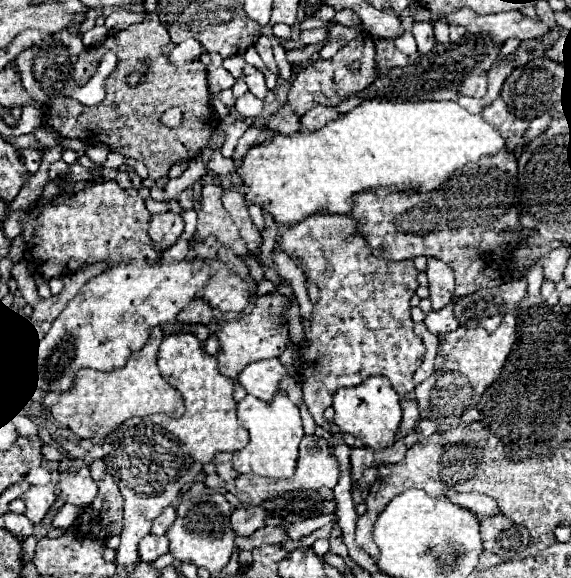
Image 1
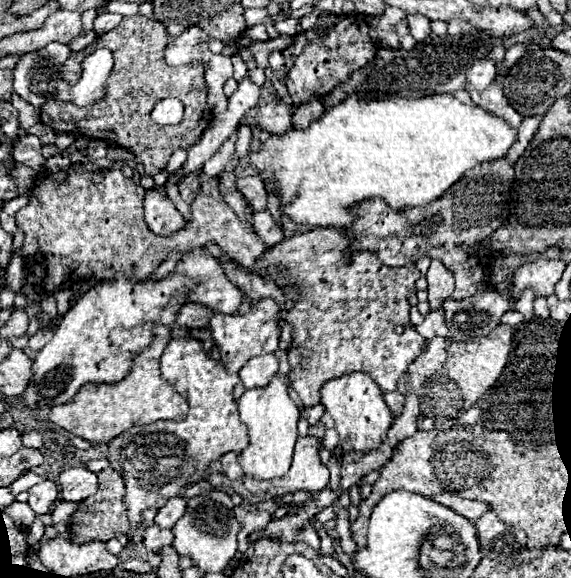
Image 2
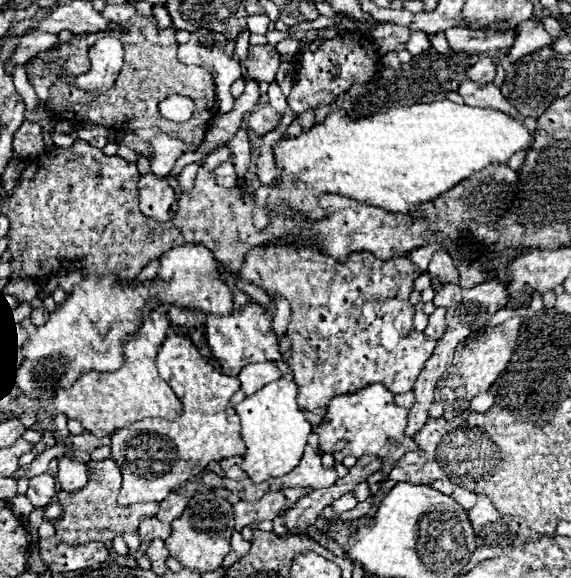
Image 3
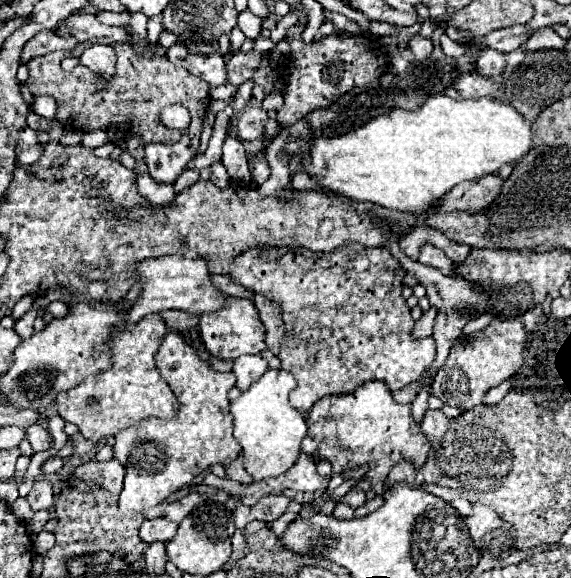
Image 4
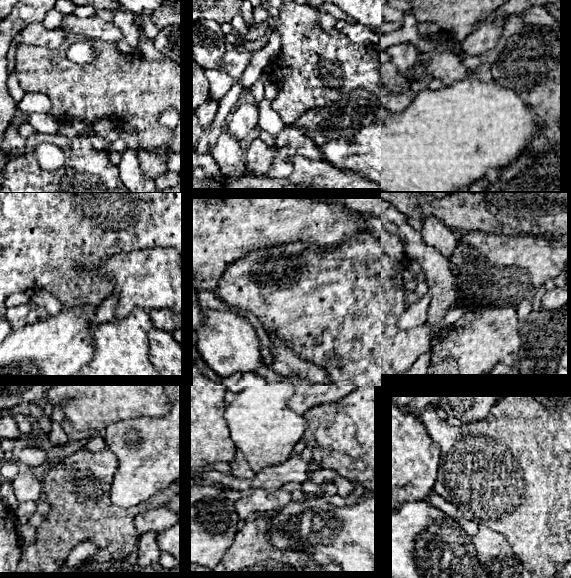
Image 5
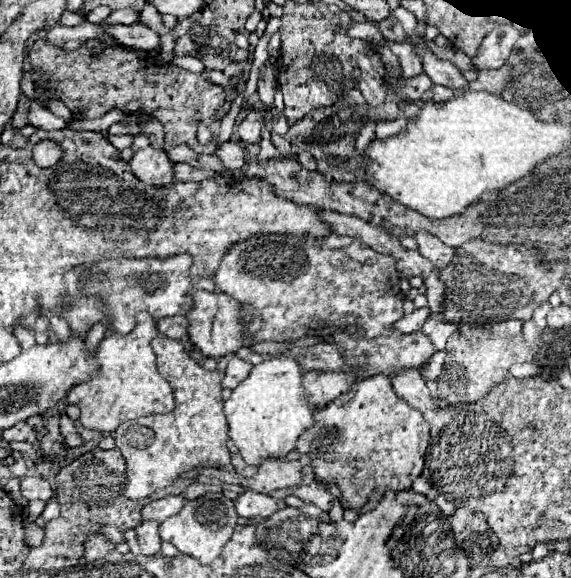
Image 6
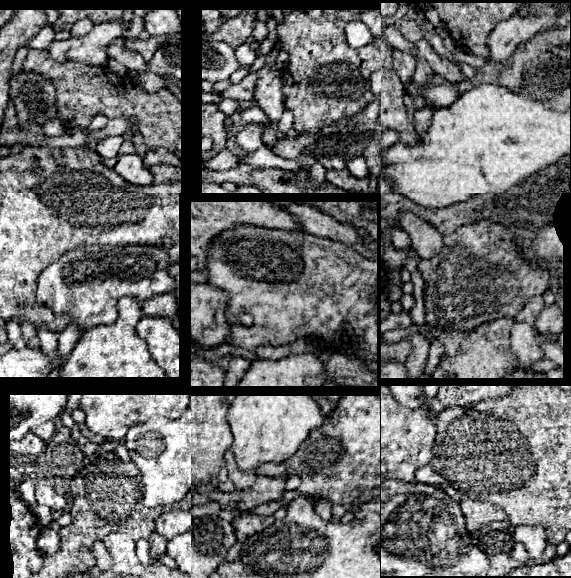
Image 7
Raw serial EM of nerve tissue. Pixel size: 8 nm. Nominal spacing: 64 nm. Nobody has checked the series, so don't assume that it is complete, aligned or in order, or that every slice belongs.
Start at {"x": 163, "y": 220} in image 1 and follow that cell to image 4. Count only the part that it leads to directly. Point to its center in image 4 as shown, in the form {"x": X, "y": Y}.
{"x": 160, "y": 196}

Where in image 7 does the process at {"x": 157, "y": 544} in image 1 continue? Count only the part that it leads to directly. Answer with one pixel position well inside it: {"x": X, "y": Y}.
{"x": 176, "y": 523}

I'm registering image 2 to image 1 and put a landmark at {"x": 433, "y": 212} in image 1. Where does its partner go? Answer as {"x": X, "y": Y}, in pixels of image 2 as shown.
{"x": 441, "y": 218}

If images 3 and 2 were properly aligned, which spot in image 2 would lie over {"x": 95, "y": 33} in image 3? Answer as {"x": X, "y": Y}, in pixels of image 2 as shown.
{"x": 84, "y": 43}

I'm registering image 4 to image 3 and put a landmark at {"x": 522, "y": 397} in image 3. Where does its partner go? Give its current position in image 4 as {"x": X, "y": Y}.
{"x": 529, "y": 399}

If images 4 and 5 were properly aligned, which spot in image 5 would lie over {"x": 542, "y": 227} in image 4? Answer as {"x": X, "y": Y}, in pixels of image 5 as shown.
{"x": 543, "y": 217}

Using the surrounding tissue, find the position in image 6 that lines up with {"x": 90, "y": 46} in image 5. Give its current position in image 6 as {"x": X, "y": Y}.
{"x": 110, "y": 49}

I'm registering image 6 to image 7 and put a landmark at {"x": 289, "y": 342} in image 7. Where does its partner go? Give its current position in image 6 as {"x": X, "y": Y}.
{"x": 288, "y": 337}

